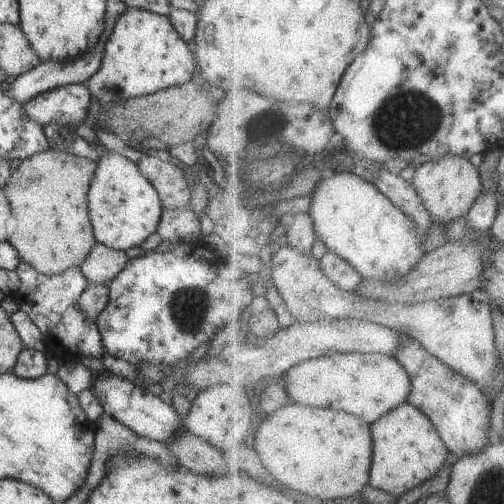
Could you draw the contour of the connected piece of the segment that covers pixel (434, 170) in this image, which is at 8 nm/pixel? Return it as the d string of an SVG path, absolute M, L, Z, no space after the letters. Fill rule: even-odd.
M448 154L440 159L431 160L417 168L414 181L426 206L440 222L452 222L468 216L470 210L482 196L485 182L480 168L476 168L466 156Z

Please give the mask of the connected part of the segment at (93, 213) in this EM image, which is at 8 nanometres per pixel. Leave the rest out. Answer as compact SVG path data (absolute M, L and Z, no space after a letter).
M104 152L97 162L88 189L89 217L95 239L118 251L139 247L150 234L157 231L163 210L158 192L138 170L136 163L116 152Z

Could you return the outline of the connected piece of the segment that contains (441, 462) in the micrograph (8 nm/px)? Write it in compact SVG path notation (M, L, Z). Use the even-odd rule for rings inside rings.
M404 402L373 425L375 444L371 486L399 498L436 478L453 458L434 421L421 408Z

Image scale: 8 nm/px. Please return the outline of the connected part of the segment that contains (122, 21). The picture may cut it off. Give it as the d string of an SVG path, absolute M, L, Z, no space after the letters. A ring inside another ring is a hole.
M128 8L118 16L116 26L104 45L100 68L86 84L90 94L105 106L110 102L132 99L198 80L196 72L192 50L178 36L167 16Z

